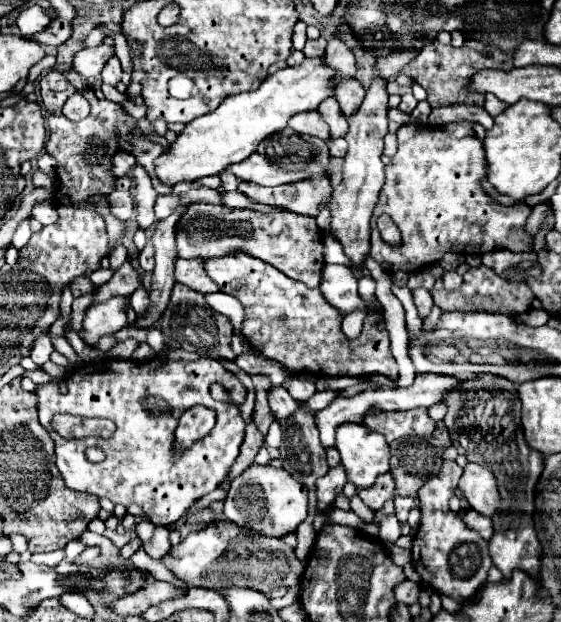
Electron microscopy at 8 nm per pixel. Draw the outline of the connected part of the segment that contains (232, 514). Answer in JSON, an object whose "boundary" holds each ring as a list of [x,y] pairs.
{"boundary":[[[248,466],[238,478],[230,482],[228,498],[224,500],[224,518],[242,528],[258,530],[262,536],[282,538],[304,522],[308,516],[308,488],[294,480],[284,468],[274,466]]]}

